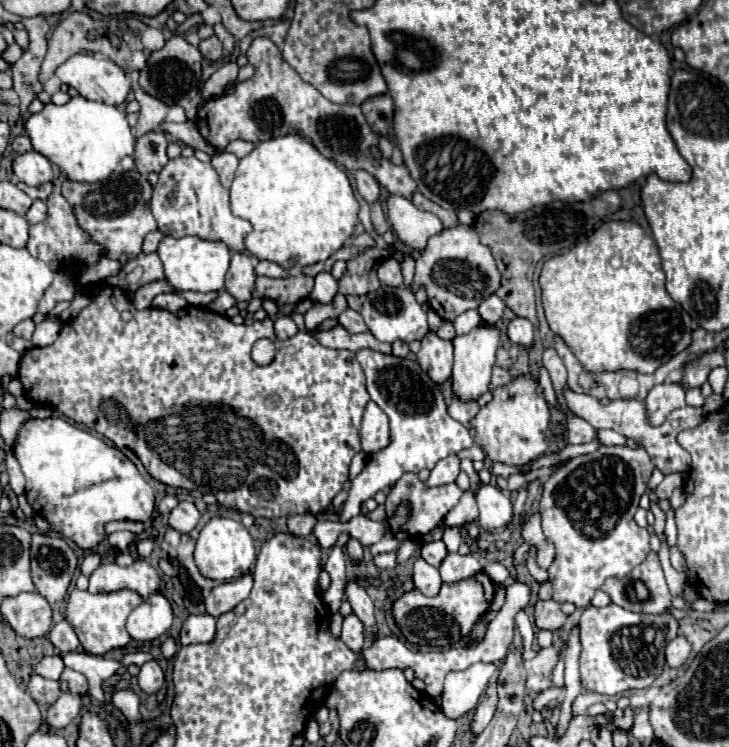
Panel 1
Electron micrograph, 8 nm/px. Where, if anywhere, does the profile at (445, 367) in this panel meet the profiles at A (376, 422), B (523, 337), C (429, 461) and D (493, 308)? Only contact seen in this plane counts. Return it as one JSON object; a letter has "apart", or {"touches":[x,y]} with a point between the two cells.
{"A":"apart","B":"apart","C":{"touches":[425,371]},"D":"apart"}

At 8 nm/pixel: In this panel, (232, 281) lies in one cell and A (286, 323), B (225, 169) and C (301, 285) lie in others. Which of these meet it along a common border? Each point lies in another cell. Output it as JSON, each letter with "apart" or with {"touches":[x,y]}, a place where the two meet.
{"A":"apart","B":"apart","C":{"touches":[254,284]}}

